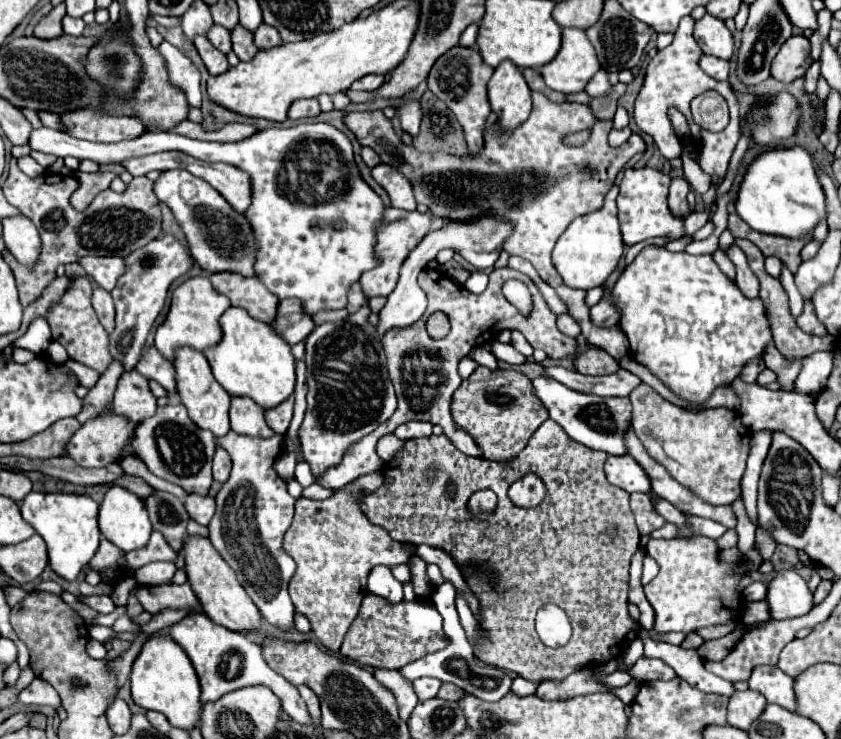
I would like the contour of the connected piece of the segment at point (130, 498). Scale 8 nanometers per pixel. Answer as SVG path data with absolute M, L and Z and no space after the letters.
M111 486L105 492L99 506L99 528L123 552L143 548L153 532L143 500L121 486Z

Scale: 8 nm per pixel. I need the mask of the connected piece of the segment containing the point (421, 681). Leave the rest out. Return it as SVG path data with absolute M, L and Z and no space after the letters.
M417 678L417 680L413 680L413 688L415 688L419 700L427 700L427 698L437 696L441 682L437 678Z

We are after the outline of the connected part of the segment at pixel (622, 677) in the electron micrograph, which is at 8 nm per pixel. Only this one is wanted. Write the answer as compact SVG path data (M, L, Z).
M620 670L601 678L601 681L609 688L621 688L621 686L629 684L631 680L632 677L628 673Z

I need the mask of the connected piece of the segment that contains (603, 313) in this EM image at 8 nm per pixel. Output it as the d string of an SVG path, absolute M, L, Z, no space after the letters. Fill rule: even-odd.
M605 294L593 308L591 318L599 326L613 326L619 322L619 312L615 310L615 304L611 302L611 294Z

